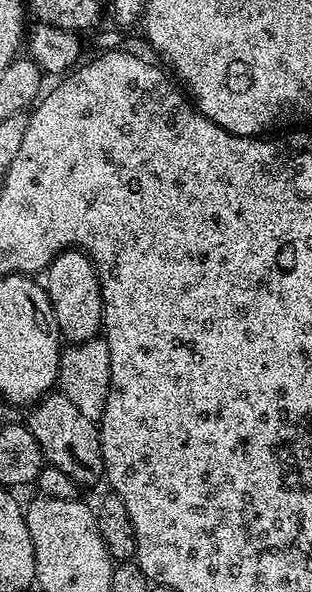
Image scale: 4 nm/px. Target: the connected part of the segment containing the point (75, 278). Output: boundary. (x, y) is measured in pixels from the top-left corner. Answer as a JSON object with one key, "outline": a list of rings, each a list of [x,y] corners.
{"outline":[[[66,249],[51,261],[45,270],[45,288],[53,307],[60,338],[67,343],[94,341],[104,328],[103,296],[95,264],[82,249]]]}

